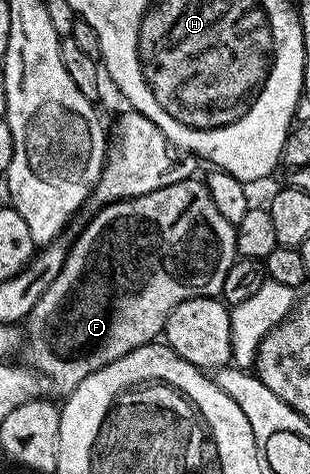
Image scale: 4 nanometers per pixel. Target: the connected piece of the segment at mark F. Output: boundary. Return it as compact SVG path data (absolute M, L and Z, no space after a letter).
M201 179L171 183L171 187L159 187L159 191L151 191L147 195L129 197L126 201L114 201L111 205L98 208L96 212L97 214L86 223L85 230L74 239L73 246L71 244L68 246L63 267L59 275L55 275L55 283L51 283L51 287L43 291L39 303L35 303L27 318L29 335L27 331L27 340L23 345L26 357L24 360L49 379L52 388L57 391L58 389L72 391L79 382L87 379L87 375L99 371L107 363L127 355L140 345L156 342L164 334L167 319L171 311L179 307L179 303L196 297L217 297L220 294L223 279L227 279L227 271L231 271L231 263L238 258L236 228L230 221L223 219L219 207L215 207L215 199L211 199L211 191L207 191L204 180Z

